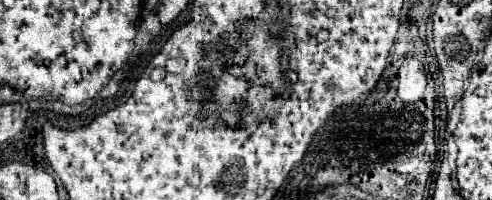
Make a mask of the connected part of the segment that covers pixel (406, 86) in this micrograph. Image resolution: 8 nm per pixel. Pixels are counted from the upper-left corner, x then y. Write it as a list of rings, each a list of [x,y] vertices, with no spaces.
[[[405,59],[399,73],[397,73],[397,95],[403,103],[415,103],[421,99],[425,91],[425,69],[417,59]]]

